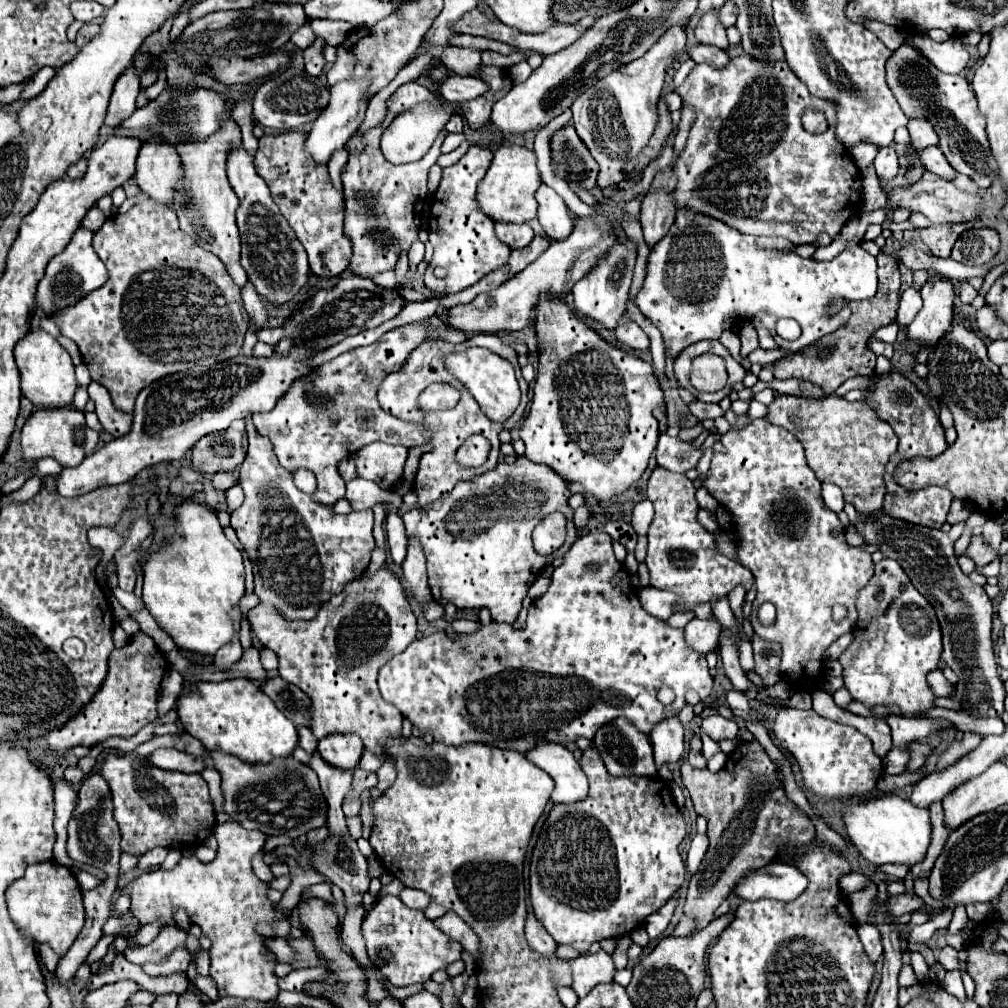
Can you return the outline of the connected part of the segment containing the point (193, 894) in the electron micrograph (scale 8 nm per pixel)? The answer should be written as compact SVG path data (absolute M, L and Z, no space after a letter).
M228 821L224 825L216 825L214 835L218 839L218 853L212 863L202 863L196 855L182 857L174 869L158 869L158 871L146 871L134 881L130 881L122 895L128 895L132 901L132 915L142 923L150 923L154 919L160 919L164 925L172 923L174 909L182 907L186 909L190 923L196 925L206 937L212 941L210 949L210 977L218 985L218 993L222 997L242 997L242 999L256 999L256 1001L272 1001L278 995L278 977L272 973L276 961L270 961L264 957L264 943L262 937L254 931L258 923L274 923L280 919L286 919L280 911L274 909L274 905L268 901L266 891L268 885L264 885L252 871L252 857L264 847L266 835L260 831L248 831L240 827L236 821Z

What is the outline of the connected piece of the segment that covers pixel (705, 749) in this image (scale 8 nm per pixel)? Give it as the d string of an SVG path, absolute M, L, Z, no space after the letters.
M700 729L700 736L702 740L702 753L706 759L710 759L720 747L718 747L718 743L716 743L714 739L710 739L702 729Z

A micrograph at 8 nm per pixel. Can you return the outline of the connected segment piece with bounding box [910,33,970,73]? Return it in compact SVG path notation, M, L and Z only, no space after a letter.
M920 33L910 37L910 43L942 73L960 73L970 59L964 43L956 37L950 37L944 43L936 43L926 33Z

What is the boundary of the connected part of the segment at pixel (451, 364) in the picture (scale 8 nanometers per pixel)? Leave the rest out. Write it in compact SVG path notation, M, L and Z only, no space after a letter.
M466 349L462 353L454 353L454 355L448 355L446 357L446 367L448 371L458 377L466 387L468 391L474 395L474 399L478 401L480 409L492 419L492 421L498 421L498 423L504 423L518 407L520 403L520 389L518 389L518 381L514 377L514 369L512 365L502 359L500 355L488 351L488 349Z

